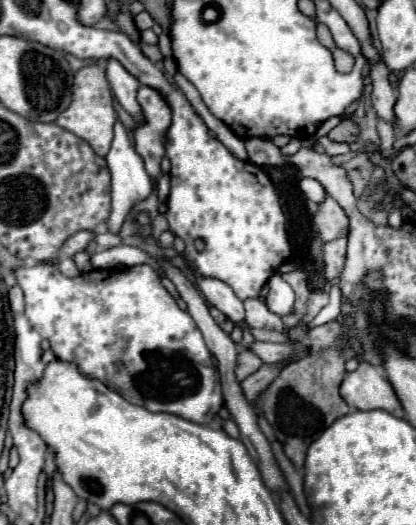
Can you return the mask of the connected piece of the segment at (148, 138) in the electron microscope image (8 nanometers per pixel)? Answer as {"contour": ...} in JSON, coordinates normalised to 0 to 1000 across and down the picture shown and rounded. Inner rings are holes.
{"contour":[[[337,164],[332,171],[332,194],[346,210],[346,236],[337,236],[322,248],[327,263],[327,290],[341,297],[351,328],[365,339],[380,339],[385,328],[385,305],[394,297],[394,278],[389,278],[389,251],[409,240],[413,229],[413,210],[375,168],[361,164]]]}

